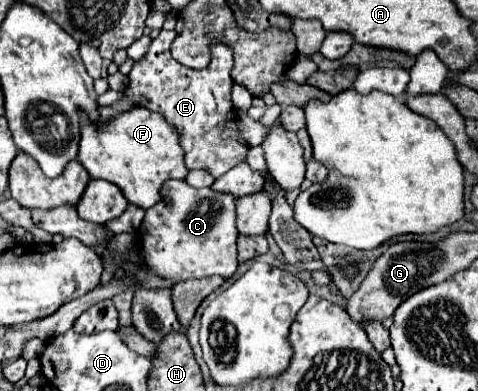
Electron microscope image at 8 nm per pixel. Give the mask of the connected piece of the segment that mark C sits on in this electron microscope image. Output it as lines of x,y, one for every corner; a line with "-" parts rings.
184,180
166,182
162,194
170,198
170,206
146,210
146,218
138,230
138,240
146,254
146,268
164,278
174,278
174,282
212,274
230,278
238,268
234,198
214,194
210,188
192,188

